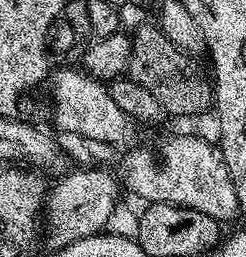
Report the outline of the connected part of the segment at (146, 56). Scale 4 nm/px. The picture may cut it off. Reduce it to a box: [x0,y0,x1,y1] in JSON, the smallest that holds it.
[127,24,214,117]

